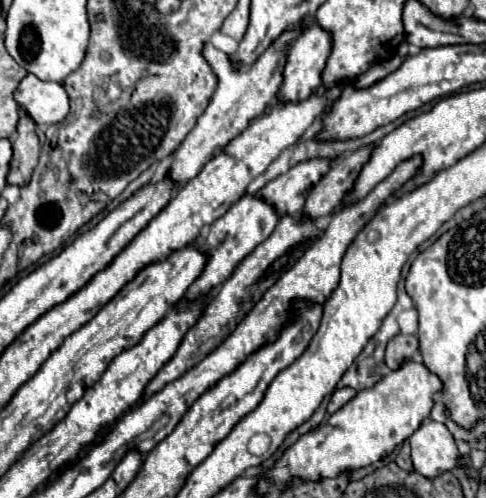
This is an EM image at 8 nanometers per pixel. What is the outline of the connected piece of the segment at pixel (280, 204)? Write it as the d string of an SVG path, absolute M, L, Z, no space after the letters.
M313 158L299 162L289 172L271 180L261 192L277 204L277 212L297 216L305 206L307 192L329 172L333 160L331 158Z

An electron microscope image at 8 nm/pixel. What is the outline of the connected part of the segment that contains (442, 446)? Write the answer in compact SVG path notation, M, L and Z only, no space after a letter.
M425 420L409 438L415 470L425 478L437 478L459 462L459 450L445 424Z

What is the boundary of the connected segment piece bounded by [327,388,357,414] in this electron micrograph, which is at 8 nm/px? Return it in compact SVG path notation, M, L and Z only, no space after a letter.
M337 388L337 390L333 392L333 396L331 396L331 400L329 400L327 412L329 412L329 414L337 412L337 410L339 410L341 406L345 406L355 394L357 394L357 392L355 392L353 388Z

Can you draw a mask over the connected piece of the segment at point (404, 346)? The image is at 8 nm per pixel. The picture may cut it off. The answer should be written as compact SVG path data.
M397 334L393 340L387 344L385 352L385 364L391 370L397 370L405 360L413 360L417 352L417 336L407 336L407 334Z

